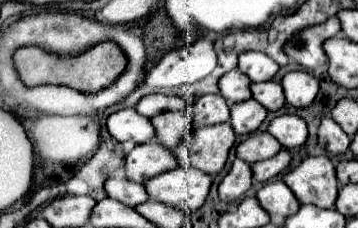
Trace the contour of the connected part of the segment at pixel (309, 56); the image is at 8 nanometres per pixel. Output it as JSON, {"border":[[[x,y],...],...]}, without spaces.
{"border":[[[331,17],[325,23],[319,23],[317,27],[309,27],[297,33],[285,45],[285,53],[289,55],[289,59],[297,61],[305,71],[313,73],[315,77],[323,77],[327,73],[329,63],[327,53],[323,51],[323,43],[337,35],[341,35],[341,23],[337,17]]]}

